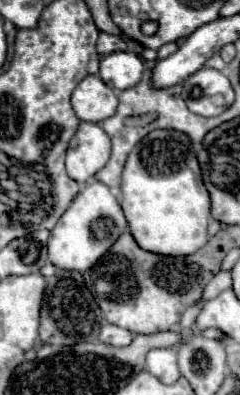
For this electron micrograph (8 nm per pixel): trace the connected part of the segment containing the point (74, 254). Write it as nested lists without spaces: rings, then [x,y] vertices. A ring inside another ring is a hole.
[[[93,181],[85,185],[83,191],[79,191],[79,195],[71,201],[71,205],[51,231],[49,261],[59,269],[87,271],[91,265],[99,261],[99,257],[103,257],[109,251],[109,247],[125,231],[127,231],[127,219],[123,215],[119,201],[105,183]]]

